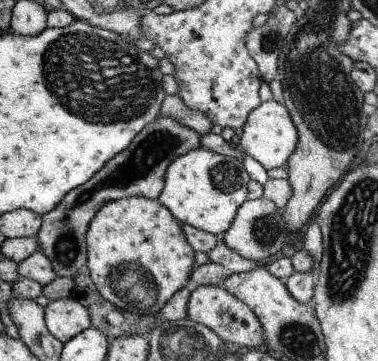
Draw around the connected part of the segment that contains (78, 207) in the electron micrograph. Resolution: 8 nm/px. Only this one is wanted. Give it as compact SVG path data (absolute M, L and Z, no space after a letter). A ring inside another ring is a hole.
M165 116L155 118L146 124L127 145L110 158L87 179L87 182L69 190L53 210L40 215L41 224L35 236L38 250L49 259L49 266L56 277L74 278L86 268L85 232L87 224L99 206L106 202L129 196L157 200L163 186L164 172L171 161L187 151L199 147L200 134L177 124L176 120Z

